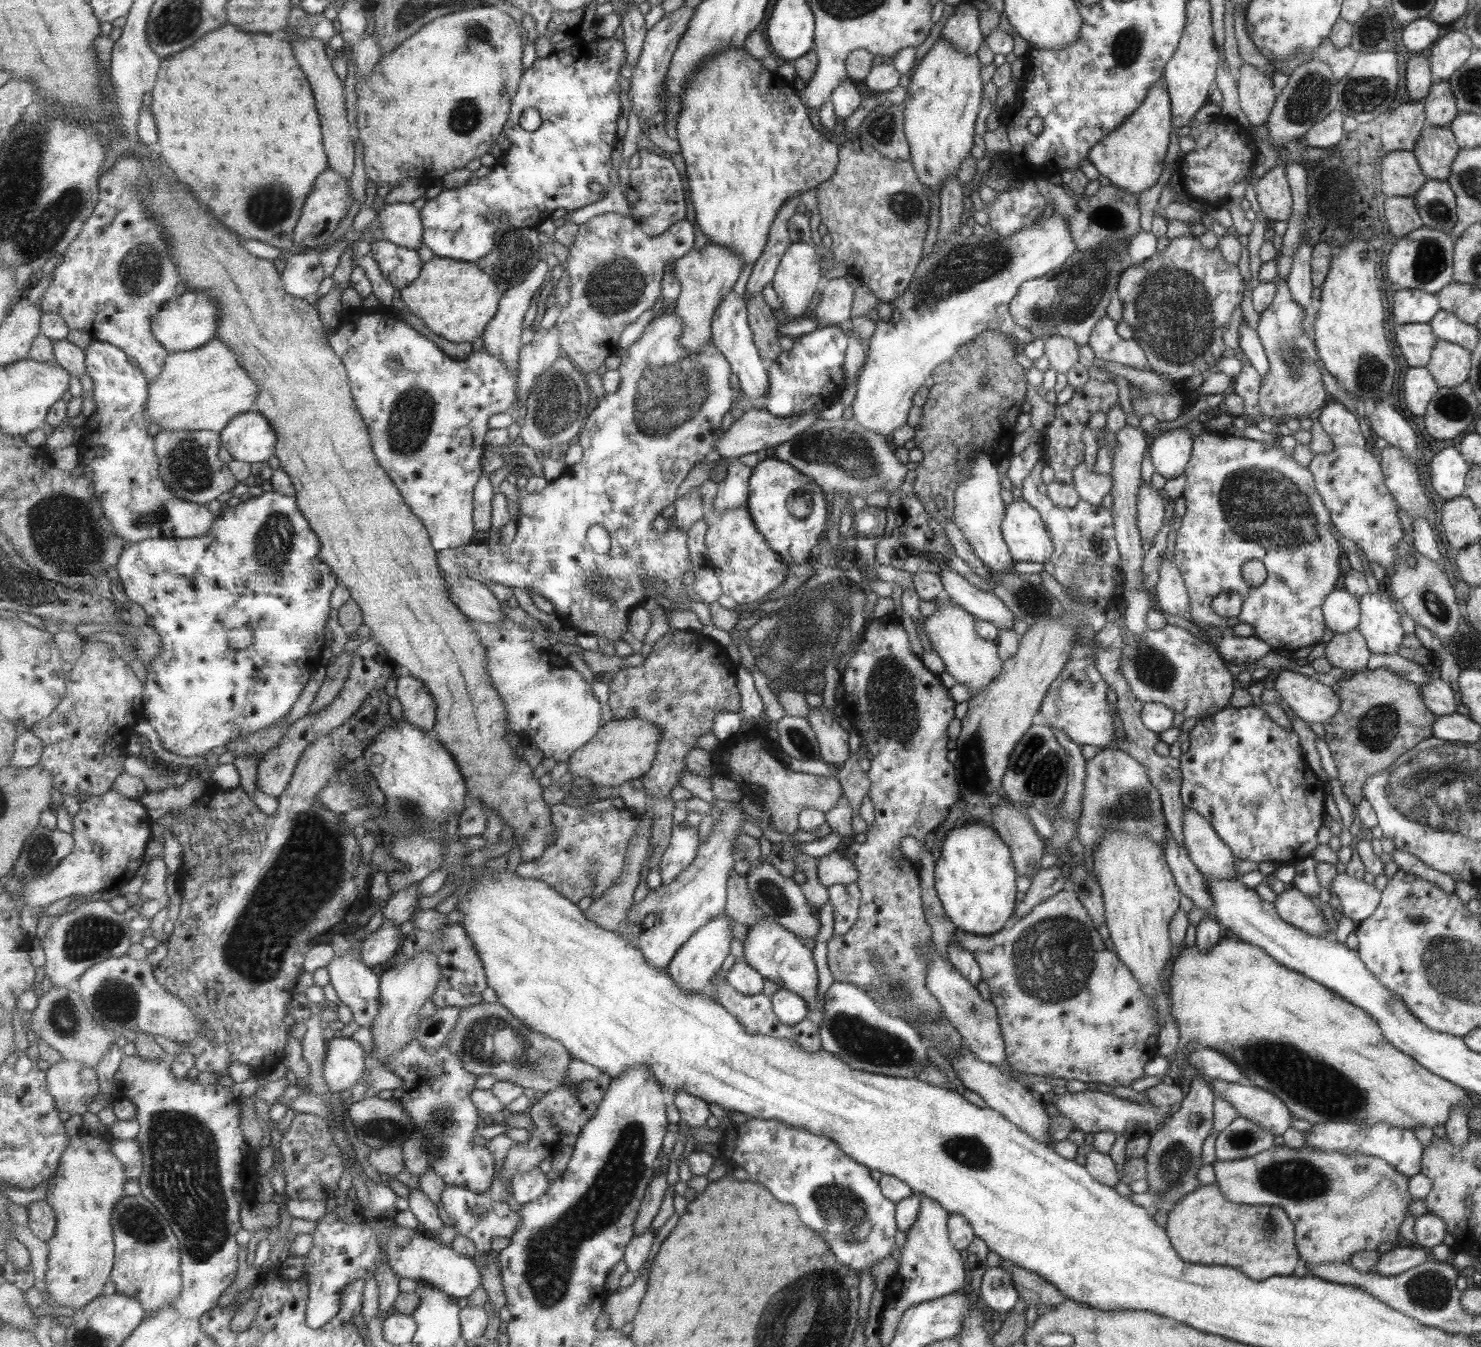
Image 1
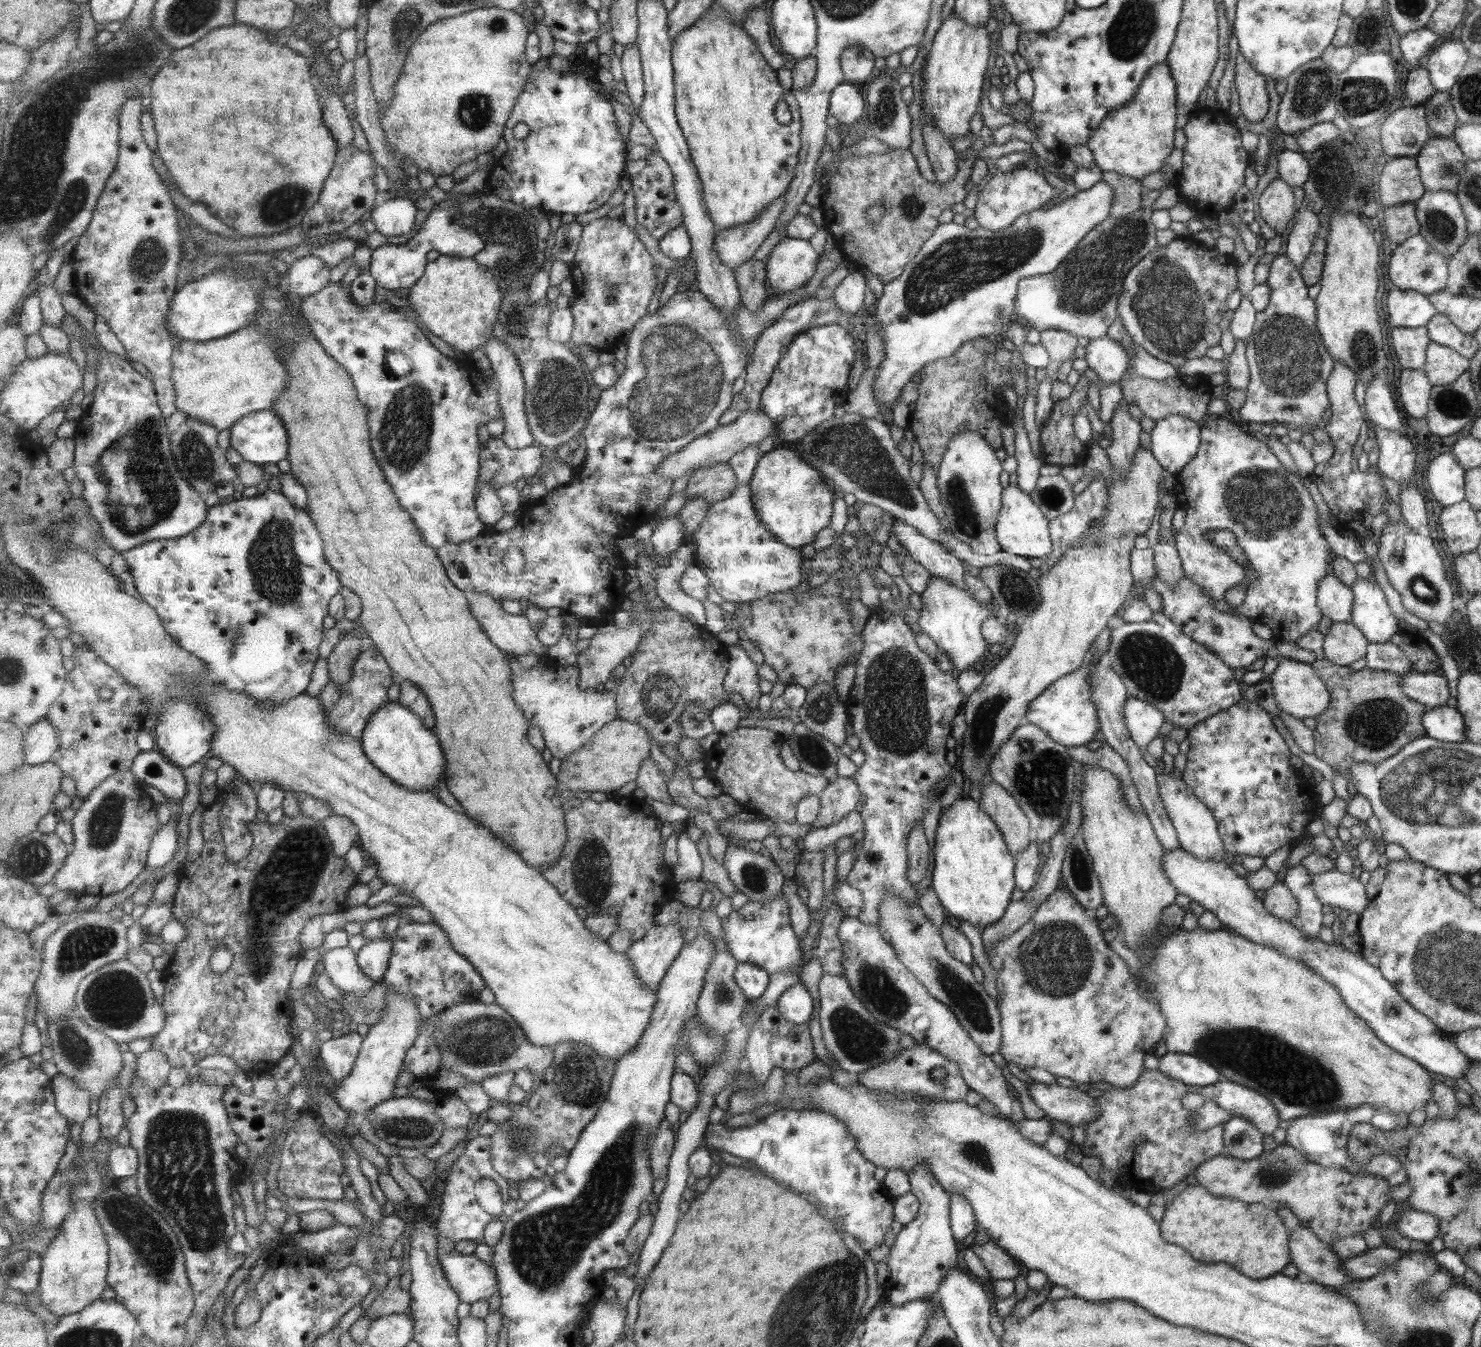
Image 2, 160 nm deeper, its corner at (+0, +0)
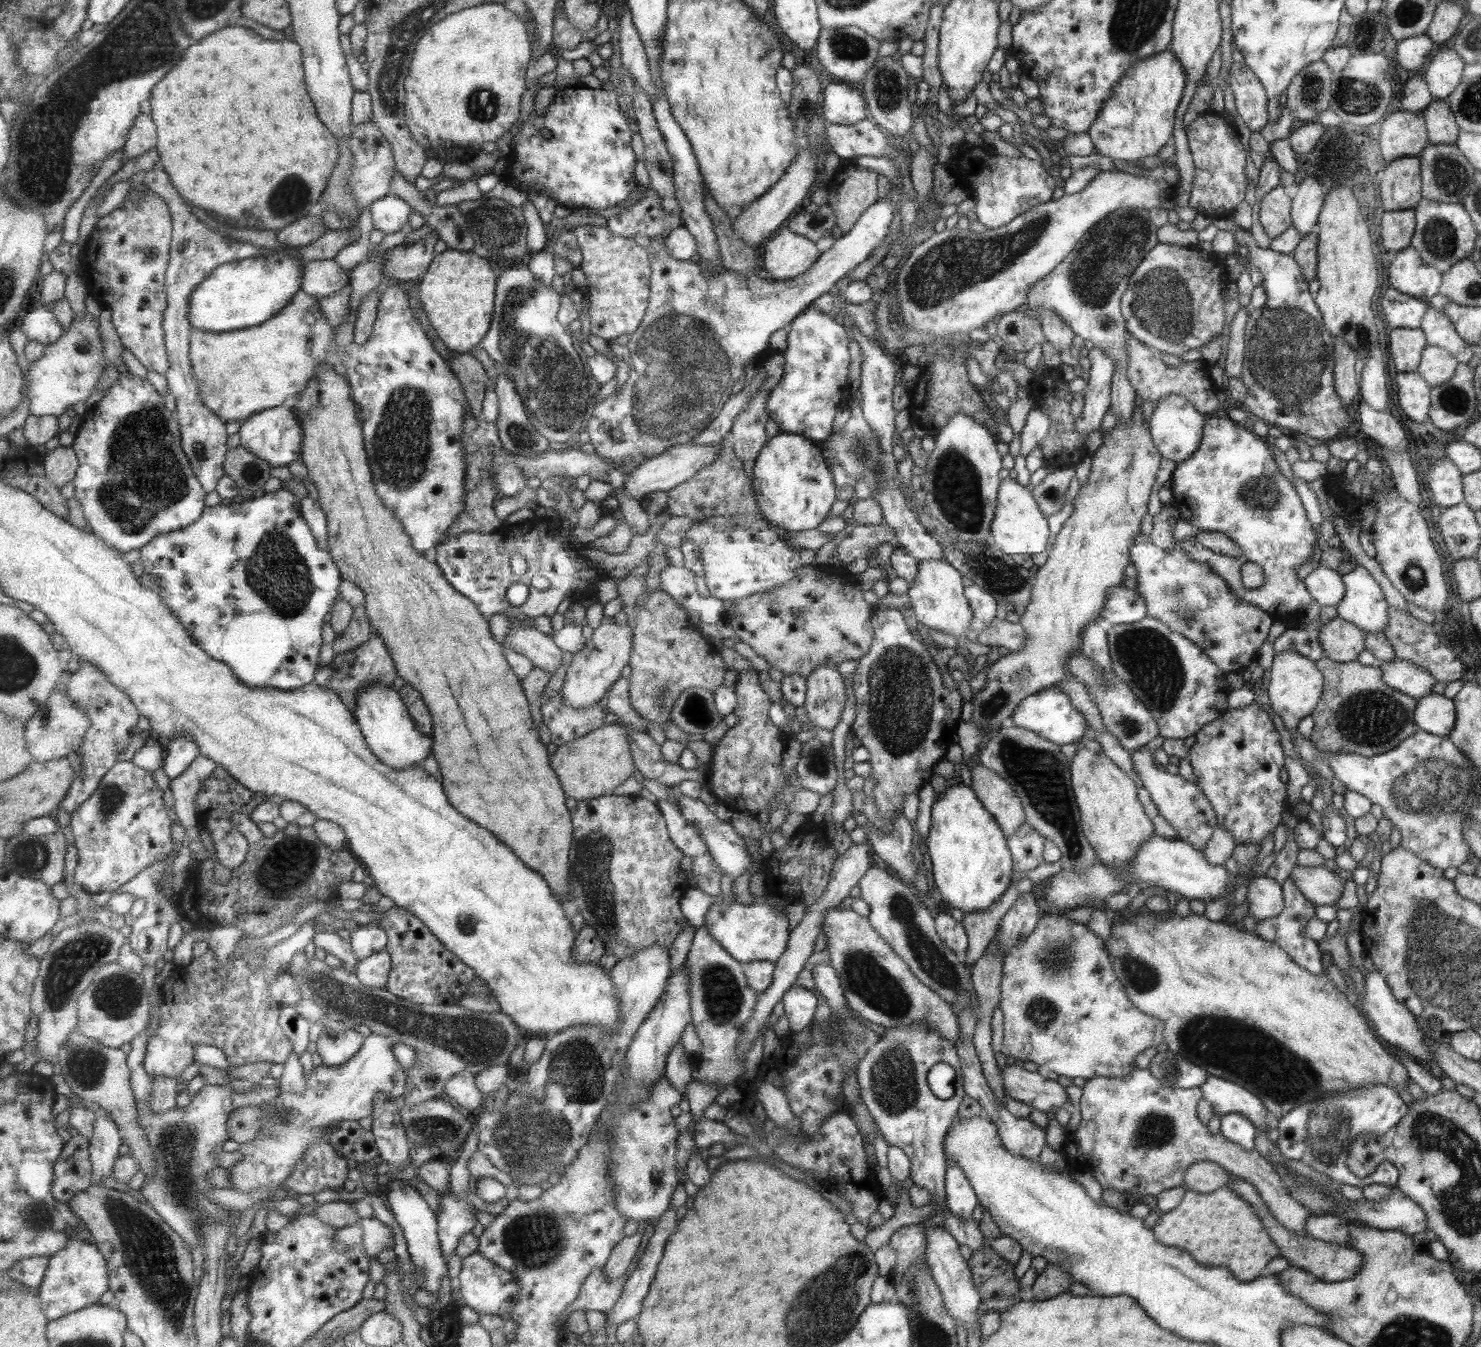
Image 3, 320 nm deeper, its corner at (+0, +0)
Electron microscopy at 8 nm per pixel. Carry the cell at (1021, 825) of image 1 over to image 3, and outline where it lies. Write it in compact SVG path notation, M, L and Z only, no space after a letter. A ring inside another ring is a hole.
M971 766L971 790L977 795L982 805L993 815L1002 833L1015 834L1023 822L1023 811L1019 797L1013 787L995 771L981 766Z

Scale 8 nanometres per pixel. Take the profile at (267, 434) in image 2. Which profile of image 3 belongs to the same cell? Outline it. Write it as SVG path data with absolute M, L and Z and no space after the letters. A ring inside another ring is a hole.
M278 406L263 410L257 414L254 414L252 418L243 422L240 431L238 432L242 444L249 452L259 455L259 458L263 458L276 466L289 466L293 464L295 460L302 458L303 446L303 426L295 414L295 408L289 406Z

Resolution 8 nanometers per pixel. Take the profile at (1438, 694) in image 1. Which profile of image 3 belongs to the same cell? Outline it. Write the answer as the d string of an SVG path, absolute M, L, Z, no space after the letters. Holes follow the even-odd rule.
M1395 658L1375 665L1382 671L1382 681L1387 686L1414 699L1431 693L1430 688L1435 683L1428 670L1411 661Z

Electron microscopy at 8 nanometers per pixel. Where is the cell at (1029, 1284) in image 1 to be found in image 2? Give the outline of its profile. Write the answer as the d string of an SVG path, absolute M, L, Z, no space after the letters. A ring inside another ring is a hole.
M987 1241L983 1245L973 1243L969 1248L983 1263L992 1280L1014 1280L1018 1275L1018 1267L1014 1259L1002 1248L995 1246L995 1243L991 1241Z

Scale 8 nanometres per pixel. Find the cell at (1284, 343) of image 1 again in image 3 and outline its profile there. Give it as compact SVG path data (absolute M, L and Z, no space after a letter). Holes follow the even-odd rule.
M1235 227L1232 234L1235 244L1245 247L1248 252L1245 262L1261 273L1266 299L1262 308L1250 310L1243 327L1244 354L1239 380L1245 386L1246 398L1240 407L1250 417L1261 419L1268 426L1279 428L1289 434L1305 435L1321 440L1326 444L1342 438L1350 429L1351 418L1339 402L1334 389L1334 371L1331 358L1331 344L1325 340L1327 332L1322 321L1322 314L1317 304L1313 304L1311 294L1307 292L1307 281L1298 263L1290 255L1281 254L1271 249L1255 245L1248 229Z

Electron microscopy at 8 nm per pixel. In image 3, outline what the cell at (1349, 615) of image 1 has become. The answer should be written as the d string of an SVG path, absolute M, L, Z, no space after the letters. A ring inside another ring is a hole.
M1318 565L1303 578L1303 584L1319 606L1336 606L1342 599L1344 586L1336 570Z

